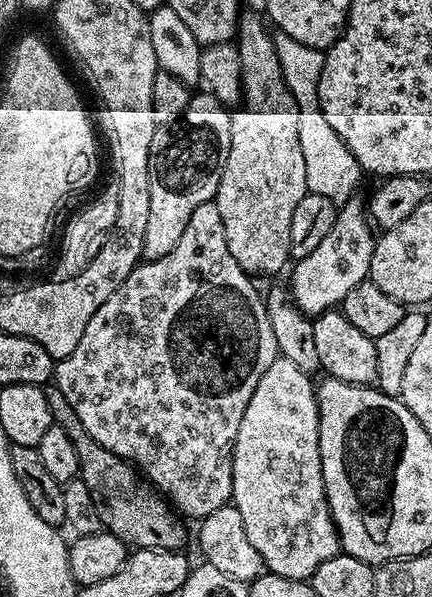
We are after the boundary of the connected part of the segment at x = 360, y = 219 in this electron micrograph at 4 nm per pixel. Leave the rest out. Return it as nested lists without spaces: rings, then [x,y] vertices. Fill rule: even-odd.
[[[353,197],[337,210],[336,220],[330,229],[330,233],[326,233],[326,238],[314,248],[313,252],[308,253],[306,257],[295,260],[294,266],[291,268],[291,271],[293,270],[292,287],[290,286],[292,301],[309,317],[315,317],[321,315],[324,311],[339,308],[340,302],[346,297],[346,293],[350,293],[350,289],[354,289],[354,285],[368,279],[370,257],[374,257],[377,236],[372,235],[374,227],[370,222],[365,204],[363,202],[360,204],[358,200],[359,198]]]

